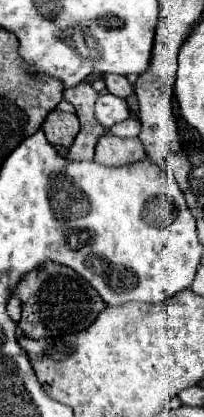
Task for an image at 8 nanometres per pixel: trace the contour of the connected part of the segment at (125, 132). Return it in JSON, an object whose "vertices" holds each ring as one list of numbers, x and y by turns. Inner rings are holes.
{"vertices":[[127,118,127,120,119,122,119,124,115,124,109,132,119,136,119,138,135,138,141,132,141,122,137,118]]}

